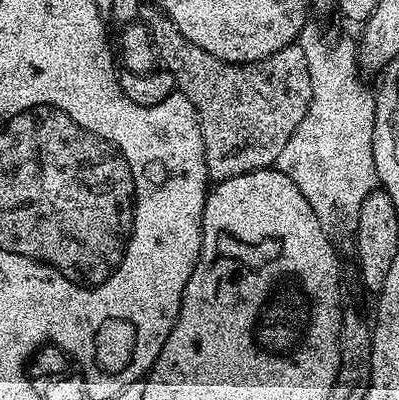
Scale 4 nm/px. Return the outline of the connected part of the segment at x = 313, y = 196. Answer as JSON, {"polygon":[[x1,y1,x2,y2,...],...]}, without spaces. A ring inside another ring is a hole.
{"polygon":[[308,22,299,34,298,42,306,54,306,66,310,66,312,101,302,122,298,122,298,130,290,134,290,142,282,146,282,154,278,154,274,167,277,172,286,174,286,178,290,178,290,182,294,182,298,190,302,190,302,198,310,202,310,210,318,214,325,228,335,230,339,224,352,226,355,225,362,202,366,202,366,198,378,184,374,166,376,98,373,89,364,85,365,77,362,75,355,39,347,40,340,36,335,40,332,36,324,36,318,25]]}

